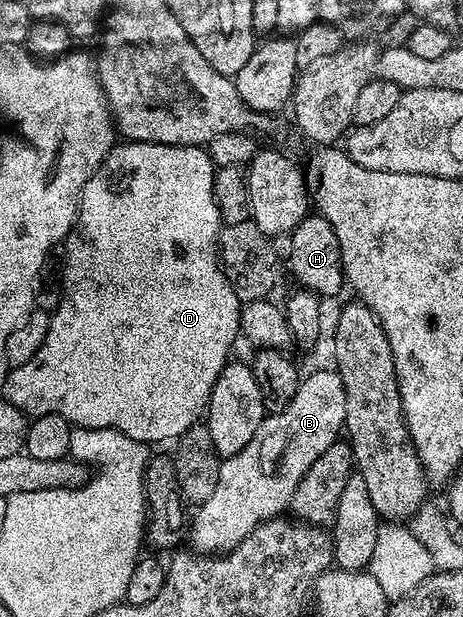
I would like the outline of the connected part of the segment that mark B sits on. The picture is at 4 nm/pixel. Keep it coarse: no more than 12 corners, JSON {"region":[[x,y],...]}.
{"region":[[314,372],[222,460],[188,528],[225,554],[289,509],[344,432],[344,382]]}

